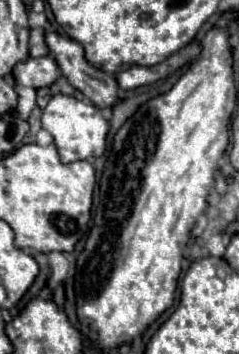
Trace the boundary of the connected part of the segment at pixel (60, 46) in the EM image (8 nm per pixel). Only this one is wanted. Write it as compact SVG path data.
M45 32L45 44L49 48L49 54L55 58L61 74L95 106L105 108L113 106L119 100L119 86L115 82L115 76L91 66L85 60L83 46L79 42L67 36L59 36L57 32Z

